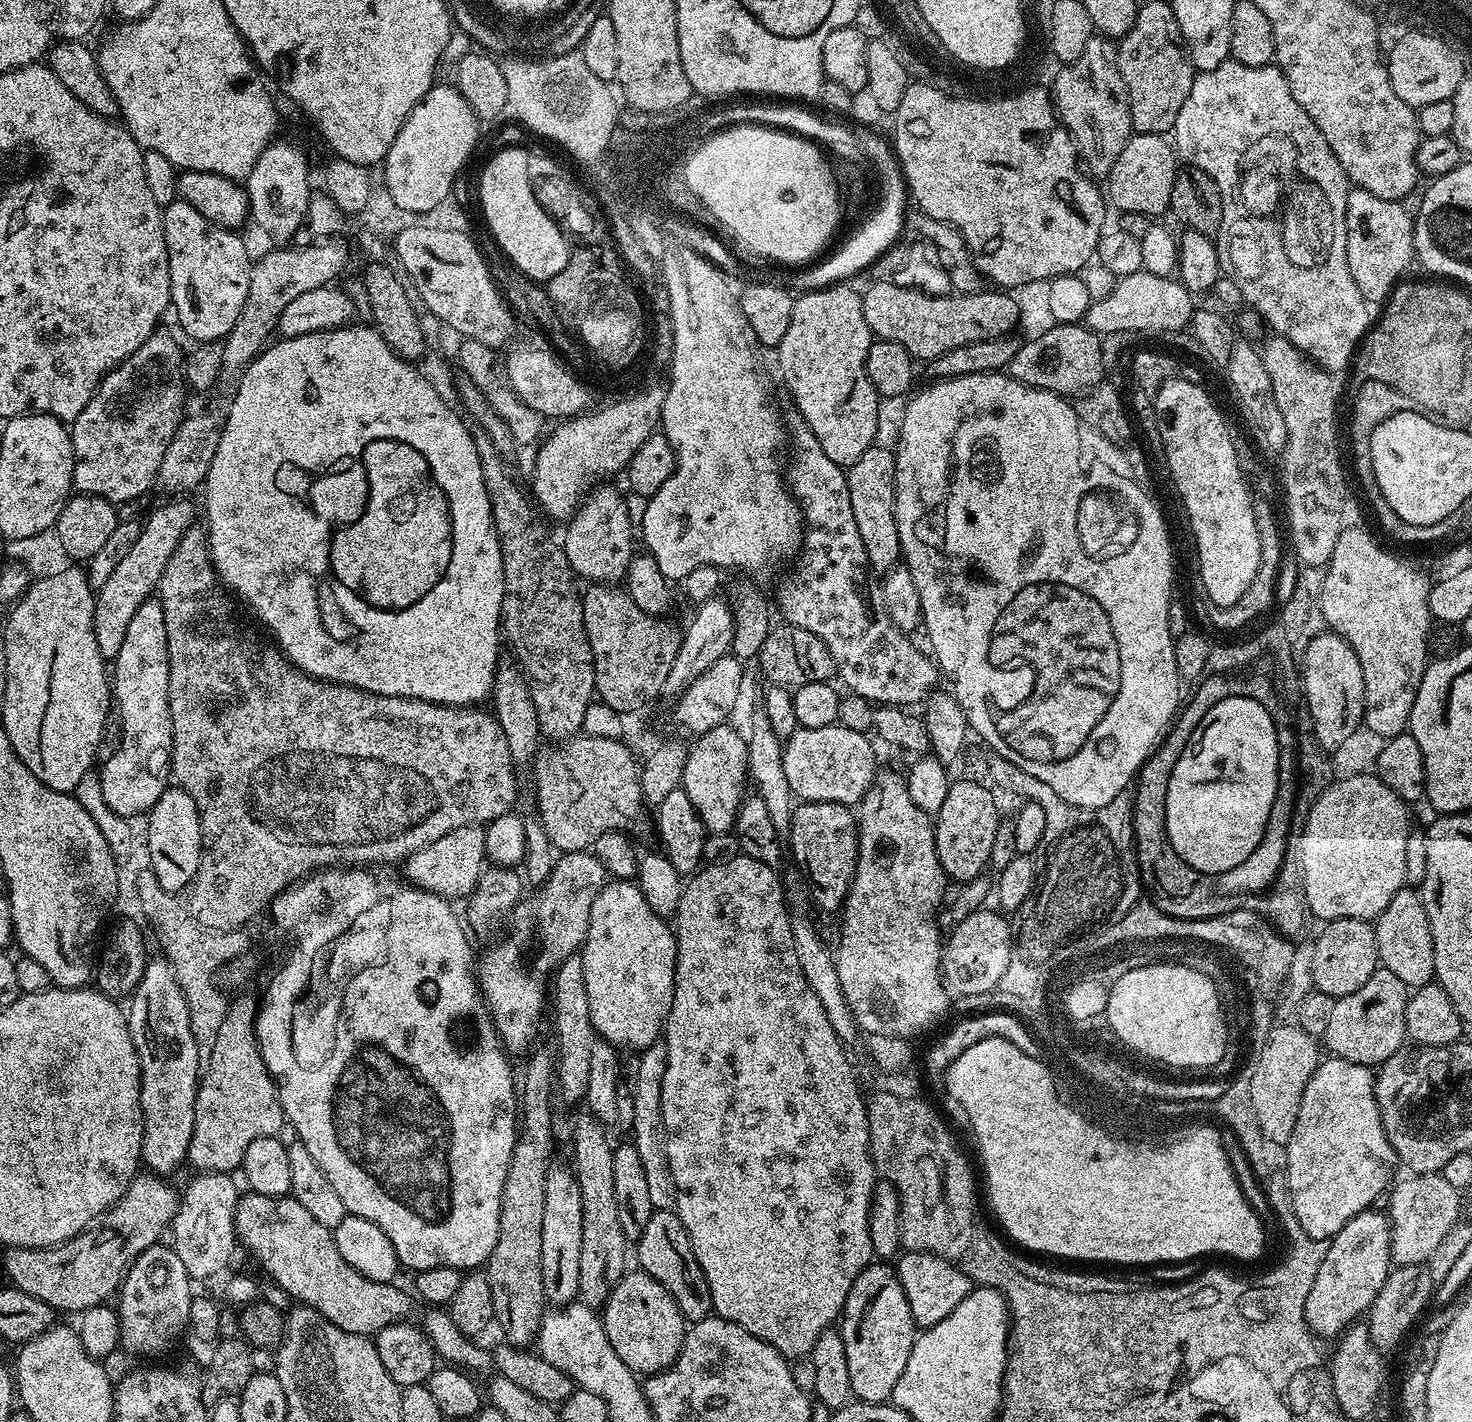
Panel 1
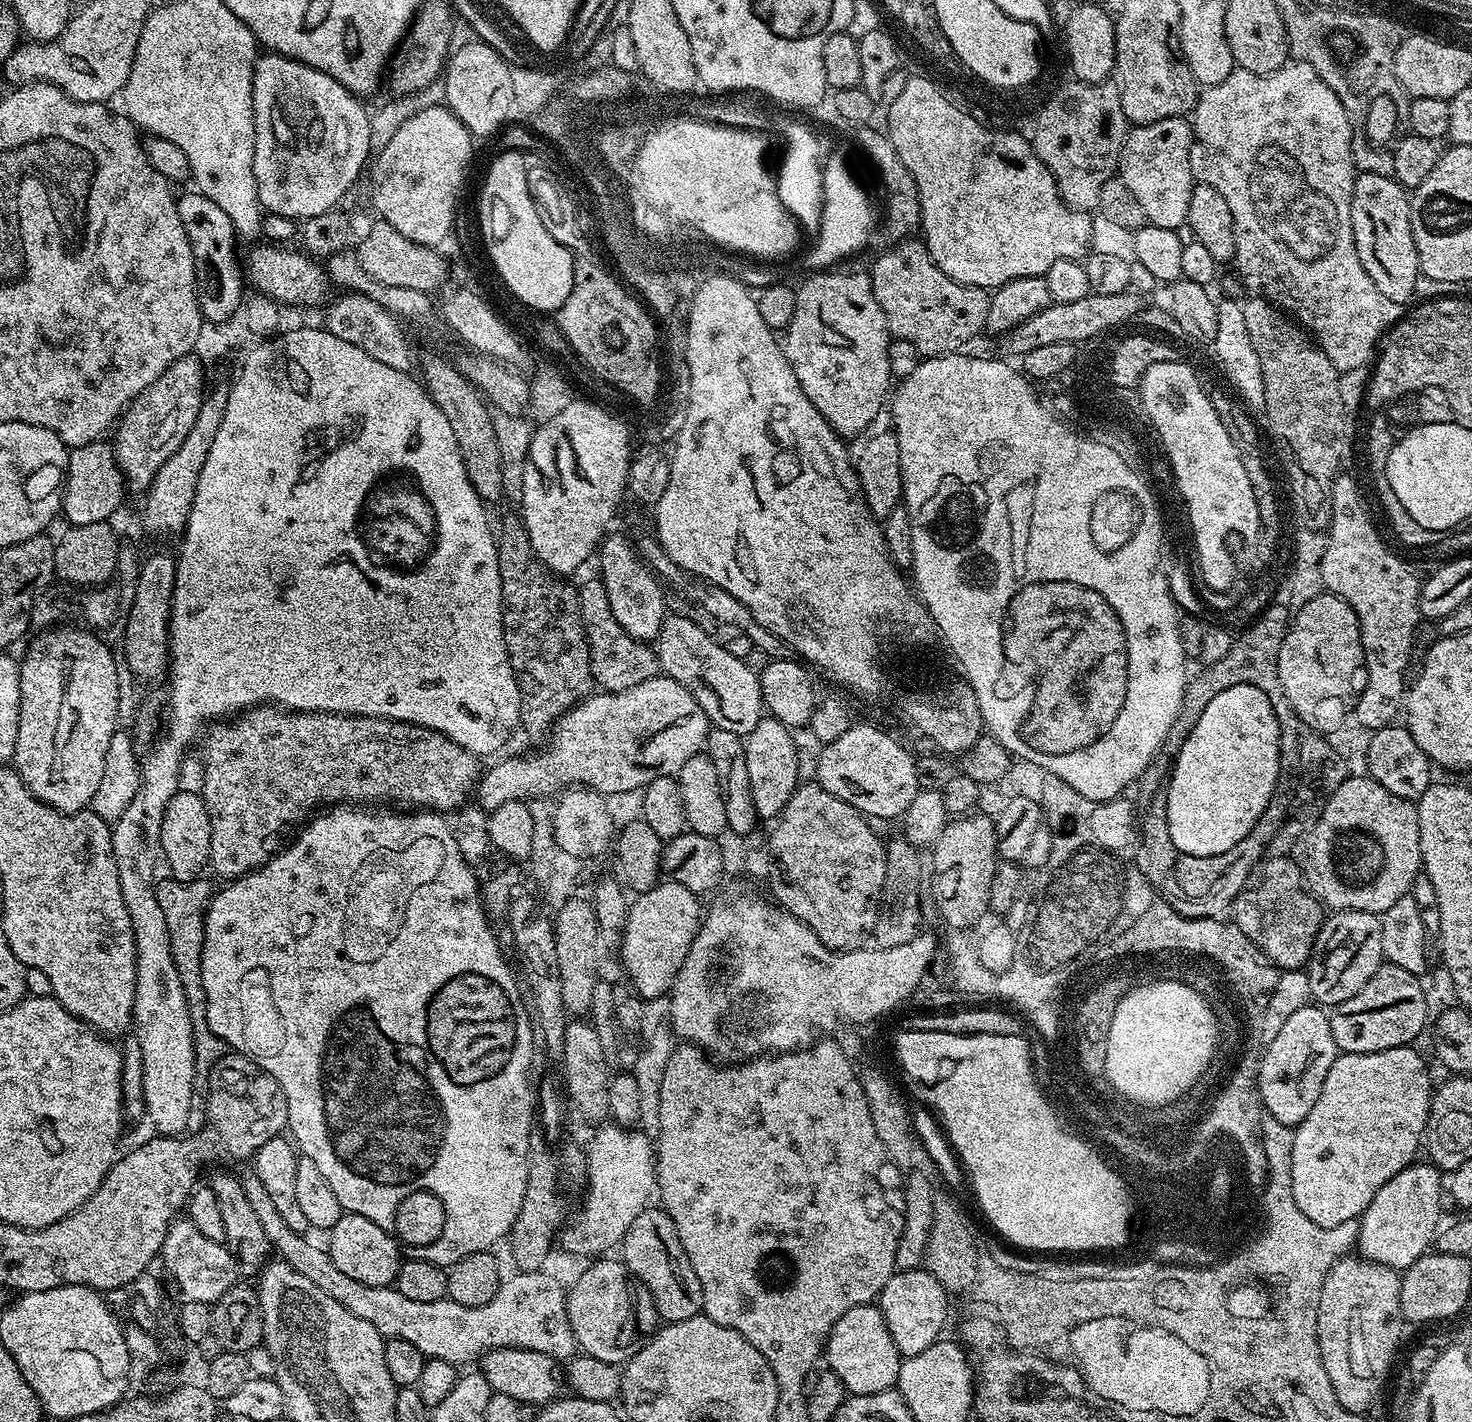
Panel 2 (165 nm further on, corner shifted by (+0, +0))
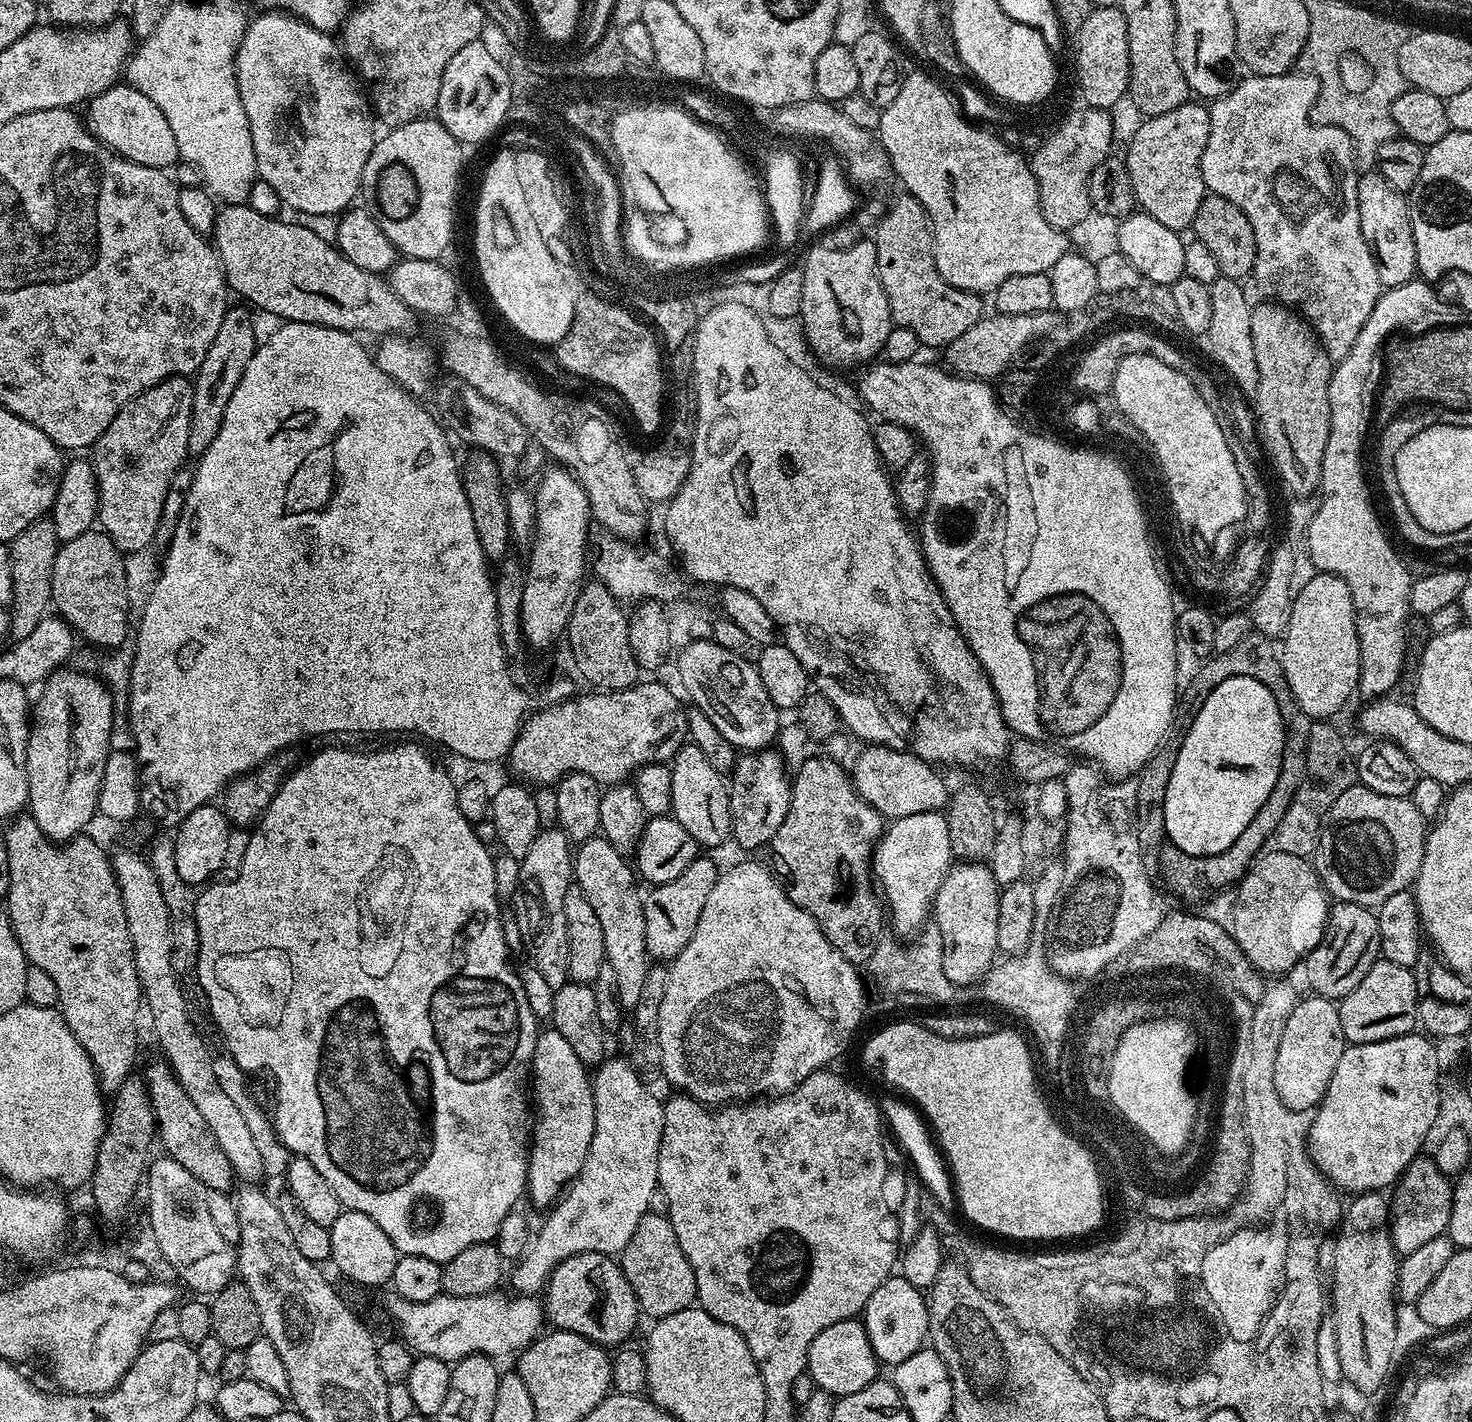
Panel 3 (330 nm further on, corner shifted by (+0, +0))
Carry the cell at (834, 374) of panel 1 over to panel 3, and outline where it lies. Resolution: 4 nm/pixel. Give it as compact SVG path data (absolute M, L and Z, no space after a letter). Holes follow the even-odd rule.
M875 239L860 240L849 248L812 248L805 254L802 267L804 281L799 319L816 356L829 356L832 360L864 360L863 362L879 357L894 325L884 287L876 273Z

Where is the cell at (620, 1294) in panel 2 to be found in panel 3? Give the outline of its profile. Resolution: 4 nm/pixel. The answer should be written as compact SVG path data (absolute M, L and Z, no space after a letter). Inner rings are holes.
M597 1252L574 1254L555 1268L544 1286L542 1307L553 1329L582 1334L601 1346L623 1345L635 1330L636 1319L642 1316L634 1290L619 1263L612 1256Z

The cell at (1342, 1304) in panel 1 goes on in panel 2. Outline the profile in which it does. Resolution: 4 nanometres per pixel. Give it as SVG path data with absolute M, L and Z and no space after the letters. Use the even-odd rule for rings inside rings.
M1413 1162L1404 1168L1366 1206L1358 1220L1355 1247L1363 1259L1387 1268L1409 1268L1418 1257L1433 1247L1441 1227L1440 1192L1442 1196L1442 1172L1431 1162Z

